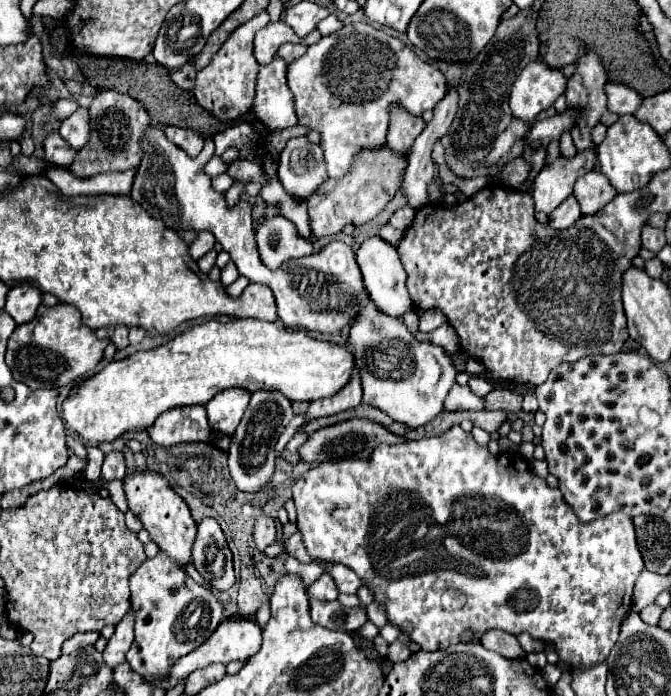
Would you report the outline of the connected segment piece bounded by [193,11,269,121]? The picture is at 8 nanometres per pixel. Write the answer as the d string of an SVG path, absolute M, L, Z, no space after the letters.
M263 11L263 13L255 15L251 21L237 27L229 35L229 39L223 43L223 47L213 55L211 63L197 73L195 89L193 89L195 99L205 111L209 111L211 115L215 115L221 121L233 121L235 117L239 117L251 109L253 95L255 95L255 79L257 79L257 71L259 71L259 63L253 57L253 37L267 23L269 23L269 13Z

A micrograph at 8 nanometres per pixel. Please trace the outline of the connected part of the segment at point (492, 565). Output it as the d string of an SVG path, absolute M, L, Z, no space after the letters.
M459 425L451 427L439 437L429 437L421 441L403 441L397 445L379 445L373 449L373 455L369 455L367 459L321 463L317 467L311 467L295 481L293 501L297 507L297 529L303 535L307 553L317 561L343 563L345 567L359 573L359 579L363 579L363 585L369 587L375 601L381 607L385 607L389 623L399 627L405 635L409 635L423 651L447 649L461 641L463 631L471 631L473 641L479 641L483 633L491 629L501 629L511 635L529 633L533 639L551 645L559 655L559 661L567 663L573 669L579 667L583 669L595 663L603 663L611 647L619 639L623 619L631 611L635 581L643 571L643 557L639 553L629 515L611 513L603 519L595 519L595 523L579 523L571 507L563 503L561 491L551 489L545 479L529 471L529 461L509 453L491 455L487 447L477 445L471 433L465 433Z

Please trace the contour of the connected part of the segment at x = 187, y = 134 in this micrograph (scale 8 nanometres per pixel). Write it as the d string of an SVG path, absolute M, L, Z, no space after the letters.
M163 127L165 135L169 141L173 141L177 147L181 147L189 157L197 157L203 149L203 135L199 135L197 131L187 131L185 127Z

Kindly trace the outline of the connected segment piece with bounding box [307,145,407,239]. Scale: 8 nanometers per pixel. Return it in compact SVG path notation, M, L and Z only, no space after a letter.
M383 145L381 149L359 151L359 155L355 155L355 163L351 165L351 171L347 177L337 181L327 179L319 187L319 191L315 191L315 195L307 197L311 239L337 235L347 223L361 227L373 221L385 209L385 205L393 199L393 195L399 191L405 169L407 169L407 155L395 155L391 147Z

